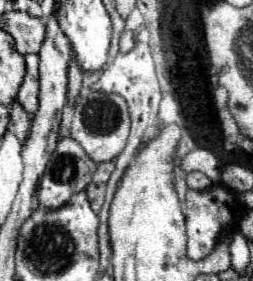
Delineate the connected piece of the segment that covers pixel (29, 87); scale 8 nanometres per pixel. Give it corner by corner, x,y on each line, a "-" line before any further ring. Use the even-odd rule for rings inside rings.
26,55
24,59
26,59
26,75
18,93
18,101
32,117
38,109
38,55

